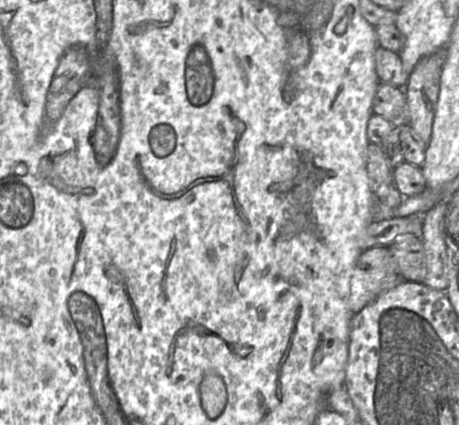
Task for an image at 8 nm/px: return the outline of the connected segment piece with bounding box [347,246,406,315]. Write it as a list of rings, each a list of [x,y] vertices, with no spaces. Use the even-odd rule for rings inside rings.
[[[389,246],[364,250],[350,278],[350,311],[357,314],[380,294],[405,281]]]

